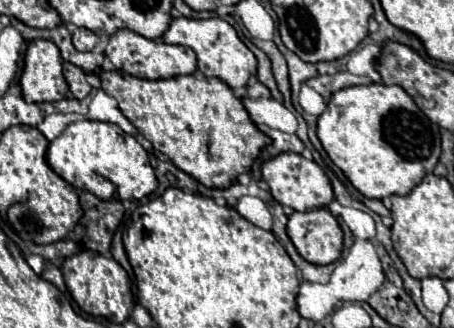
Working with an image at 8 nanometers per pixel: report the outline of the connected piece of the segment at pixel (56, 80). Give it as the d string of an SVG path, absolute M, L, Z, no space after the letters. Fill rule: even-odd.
M33 40L23 58L19 86L25 102L57 102L67 98L69 88L63 78L59 48L49 40Z

